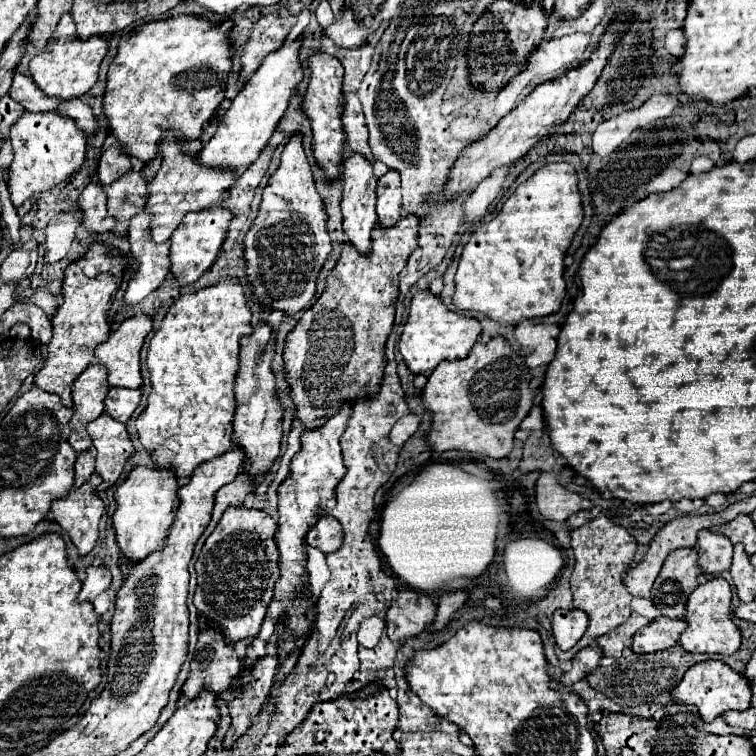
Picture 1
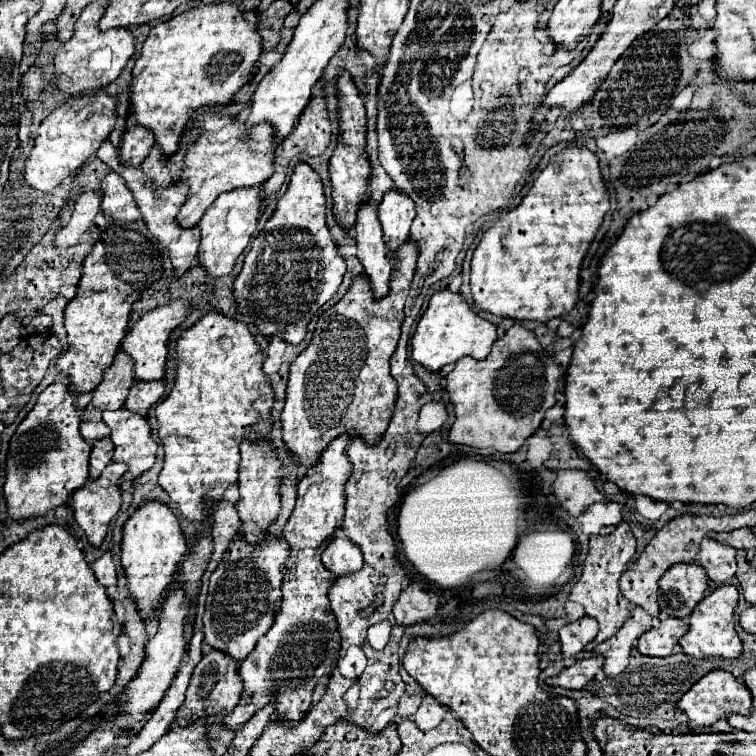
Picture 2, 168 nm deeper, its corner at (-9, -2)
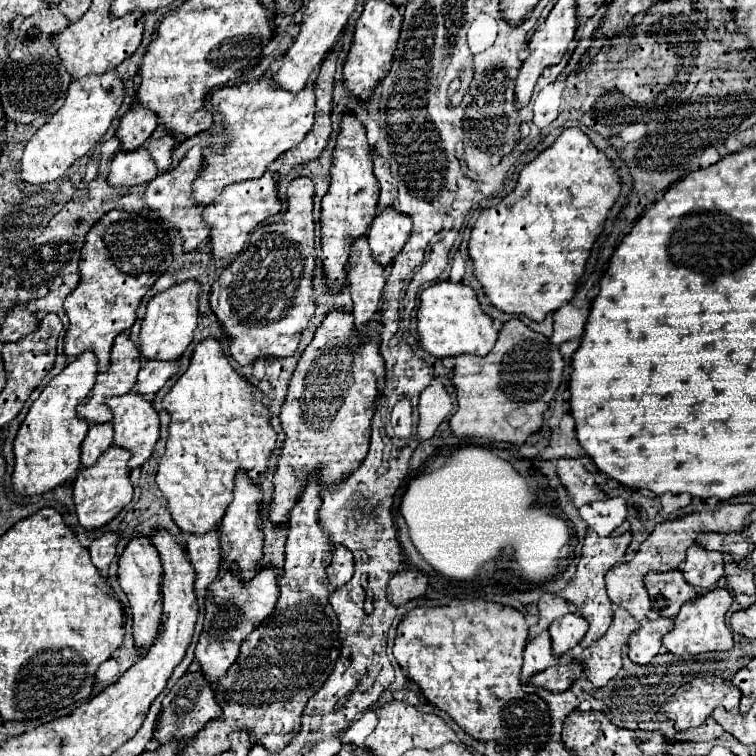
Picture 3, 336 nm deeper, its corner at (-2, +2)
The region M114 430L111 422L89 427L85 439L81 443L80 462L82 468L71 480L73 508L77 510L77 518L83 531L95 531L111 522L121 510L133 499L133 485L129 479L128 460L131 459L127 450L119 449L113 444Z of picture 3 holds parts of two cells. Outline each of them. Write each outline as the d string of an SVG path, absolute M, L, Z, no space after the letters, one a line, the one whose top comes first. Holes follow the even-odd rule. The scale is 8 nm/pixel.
M111 422L89 427L85 439L81 443L80 462L82 467L89 468L97 463L103 452L113 446L114 430Z
M111 446L97 459L97 463L89 468L82 467L77 476L71 480L73 508L77 510L77 518L83 531L95 531L111 522L121 510L133 499L133 485L129 479L128 460L131 459L127 450L119 446Z

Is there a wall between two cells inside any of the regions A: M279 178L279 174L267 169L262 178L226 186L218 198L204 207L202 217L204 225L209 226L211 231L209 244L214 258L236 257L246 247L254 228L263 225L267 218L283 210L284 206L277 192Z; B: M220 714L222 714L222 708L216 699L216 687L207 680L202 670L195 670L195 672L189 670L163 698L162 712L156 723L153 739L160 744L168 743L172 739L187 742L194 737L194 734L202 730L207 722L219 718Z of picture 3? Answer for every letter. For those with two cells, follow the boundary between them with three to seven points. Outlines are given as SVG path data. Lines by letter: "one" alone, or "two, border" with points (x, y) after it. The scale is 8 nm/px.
A: one
B: one

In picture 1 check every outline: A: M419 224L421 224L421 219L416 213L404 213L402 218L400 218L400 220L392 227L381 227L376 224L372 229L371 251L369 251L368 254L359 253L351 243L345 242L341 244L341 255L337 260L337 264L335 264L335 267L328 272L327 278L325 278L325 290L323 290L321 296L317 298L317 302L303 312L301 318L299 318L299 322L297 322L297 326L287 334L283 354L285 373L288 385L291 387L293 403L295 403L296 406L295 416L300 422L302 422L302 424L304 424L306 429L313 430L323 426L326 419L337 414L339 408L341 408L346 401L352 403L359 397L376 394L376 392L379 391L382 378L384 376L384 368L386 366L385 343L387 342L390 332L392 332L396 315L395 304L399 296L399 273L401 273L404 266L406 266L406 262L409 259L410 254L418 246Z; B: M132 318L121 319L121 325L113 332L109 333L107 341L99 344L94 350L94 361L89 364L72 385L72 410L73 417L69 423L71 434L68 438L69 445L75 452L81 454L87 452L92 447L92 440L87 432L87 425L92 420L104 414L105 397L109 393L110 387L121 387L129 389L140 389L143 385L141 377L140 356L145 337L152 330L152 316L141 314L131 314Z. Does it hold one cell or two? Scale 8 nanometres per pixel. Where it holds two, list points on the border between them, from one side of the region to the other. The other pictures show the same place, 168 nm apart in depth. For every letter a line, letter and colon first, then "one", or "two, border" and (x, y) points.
A: one
B: two, border (94, 361), (105, 369), (106, 382), (110, 386)

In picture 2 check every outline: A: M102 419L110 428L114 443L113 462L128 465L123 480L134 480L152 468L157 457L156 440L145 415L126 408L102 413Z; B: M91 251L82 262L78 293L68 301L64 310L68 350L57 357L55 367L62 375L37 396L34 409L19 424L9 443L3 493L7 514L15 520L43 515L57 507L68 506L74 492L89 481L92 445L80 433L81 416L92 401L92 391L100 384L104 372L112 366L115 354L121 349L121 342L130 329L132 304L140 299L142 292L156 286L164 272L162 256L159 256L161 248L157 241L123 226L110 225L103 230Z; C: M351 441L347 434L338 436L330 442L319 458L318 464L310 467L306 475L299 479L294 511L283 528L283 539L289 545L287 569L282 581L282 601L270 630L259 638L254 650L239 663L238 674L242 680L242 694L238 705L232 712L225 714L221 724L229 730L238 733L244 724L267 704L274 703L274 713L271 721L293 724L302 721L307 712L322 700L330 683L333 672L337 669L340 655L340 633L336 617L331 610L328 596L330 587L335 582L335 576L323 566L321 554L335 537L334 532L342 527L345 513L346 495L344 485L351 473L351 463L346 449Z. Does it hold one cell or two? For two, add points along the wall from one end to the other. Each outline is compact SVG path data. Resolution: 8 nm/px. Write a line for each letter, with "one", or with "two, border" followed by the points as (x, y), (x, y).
A: one
B: two, border (62, 374), (69, 380), (69, 387), (76, 393), (91, 392)
C: one

